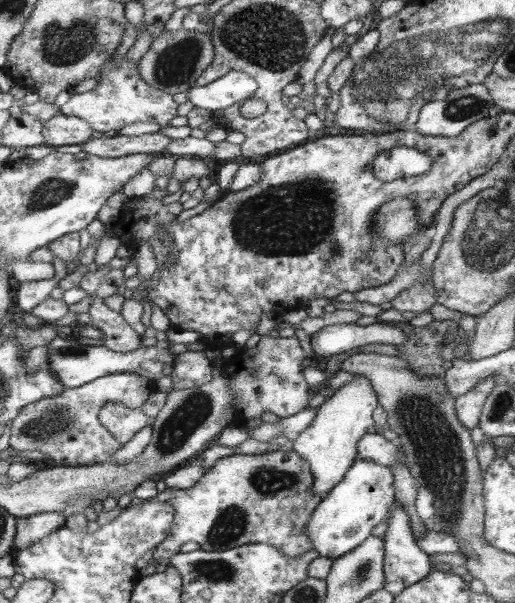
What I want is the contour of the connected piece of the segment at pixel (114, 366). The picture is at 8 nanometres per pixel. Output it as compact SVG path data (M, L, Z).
M57 336L47 345L49 347L47 365L50 365L50 369L62 382L64 388L82 387L106 376L125 373L138 374L140 377L156 381L162 377L171 376L171 373L174 372L174 362L177 360L177 356L171 353L171 345L169 340L159 341L153 347L140 346L134 351L119 353L108 349L105 345L99 345L99 347L81 345L81 343L67 341L67 339Z

